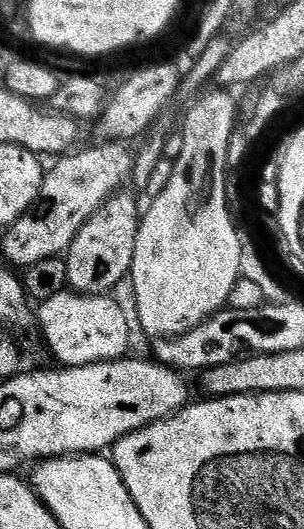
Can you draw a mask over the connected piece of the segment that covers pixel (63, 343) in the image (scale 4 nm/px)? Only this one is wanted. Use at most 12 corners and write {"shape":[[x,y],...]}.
{"shape":[[62,290],[36,308],[59,365],[127,355],[113,295]]}

